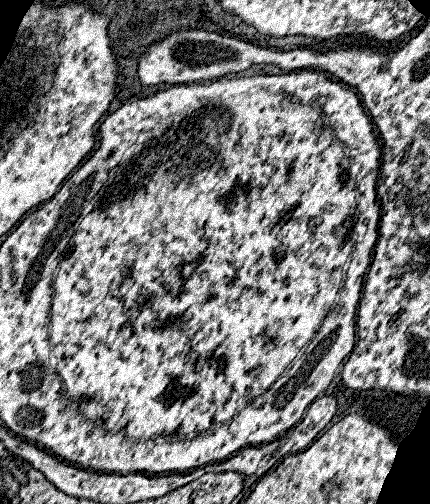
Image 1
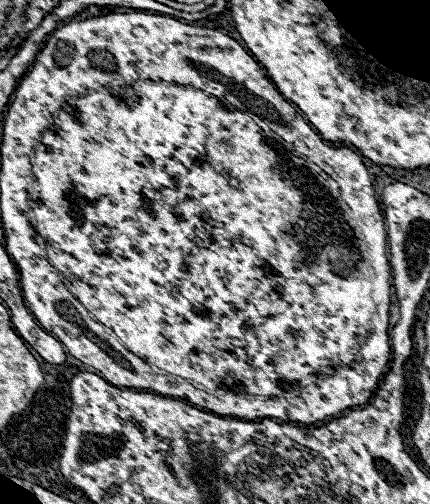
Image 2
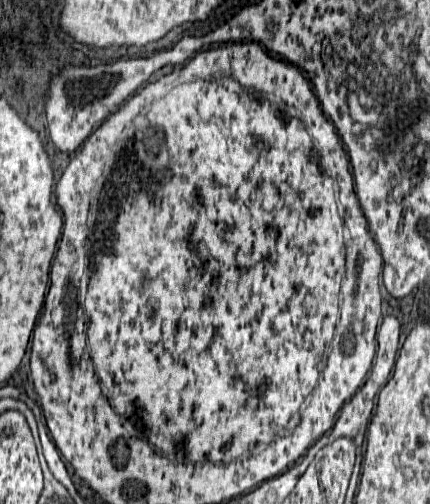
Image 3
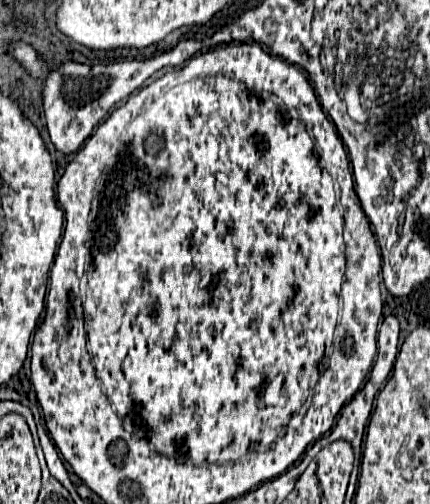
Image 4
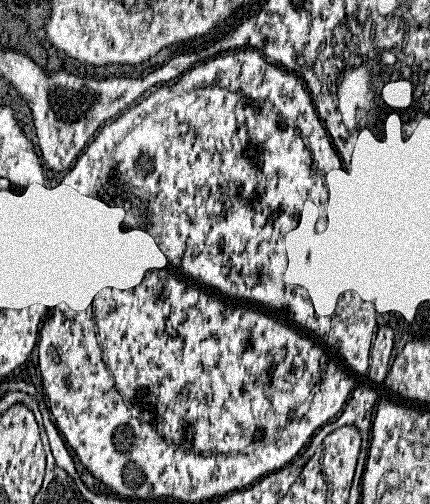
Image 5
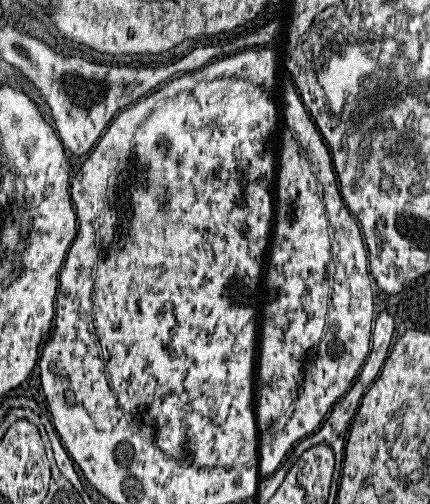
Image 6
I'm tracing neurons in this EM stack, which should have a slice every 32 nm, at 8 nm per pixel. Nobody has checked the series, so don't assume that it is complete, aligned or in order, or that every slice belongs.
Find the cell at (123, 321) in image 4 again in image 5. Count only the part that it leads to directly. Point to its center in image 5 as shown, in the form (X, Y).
(211, 200)

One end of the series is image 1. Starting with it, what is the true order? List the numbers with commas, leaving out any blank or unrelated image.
1, 2, 3, 4, 5, 6

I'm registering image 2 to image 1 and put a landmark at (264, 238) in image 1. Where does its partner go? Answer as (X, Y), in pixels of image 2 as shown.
(226, 302)

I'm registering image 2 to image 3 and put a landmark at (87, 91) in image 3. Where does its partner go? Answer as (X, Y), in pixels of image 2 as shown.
(420, 237)

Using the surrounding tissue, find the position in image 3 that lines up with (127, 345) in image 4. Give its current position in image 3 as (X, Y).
(127, 345)

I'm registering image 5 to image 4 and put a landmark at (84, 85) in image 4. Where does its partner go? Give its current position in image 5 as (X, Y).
(77, 100)

